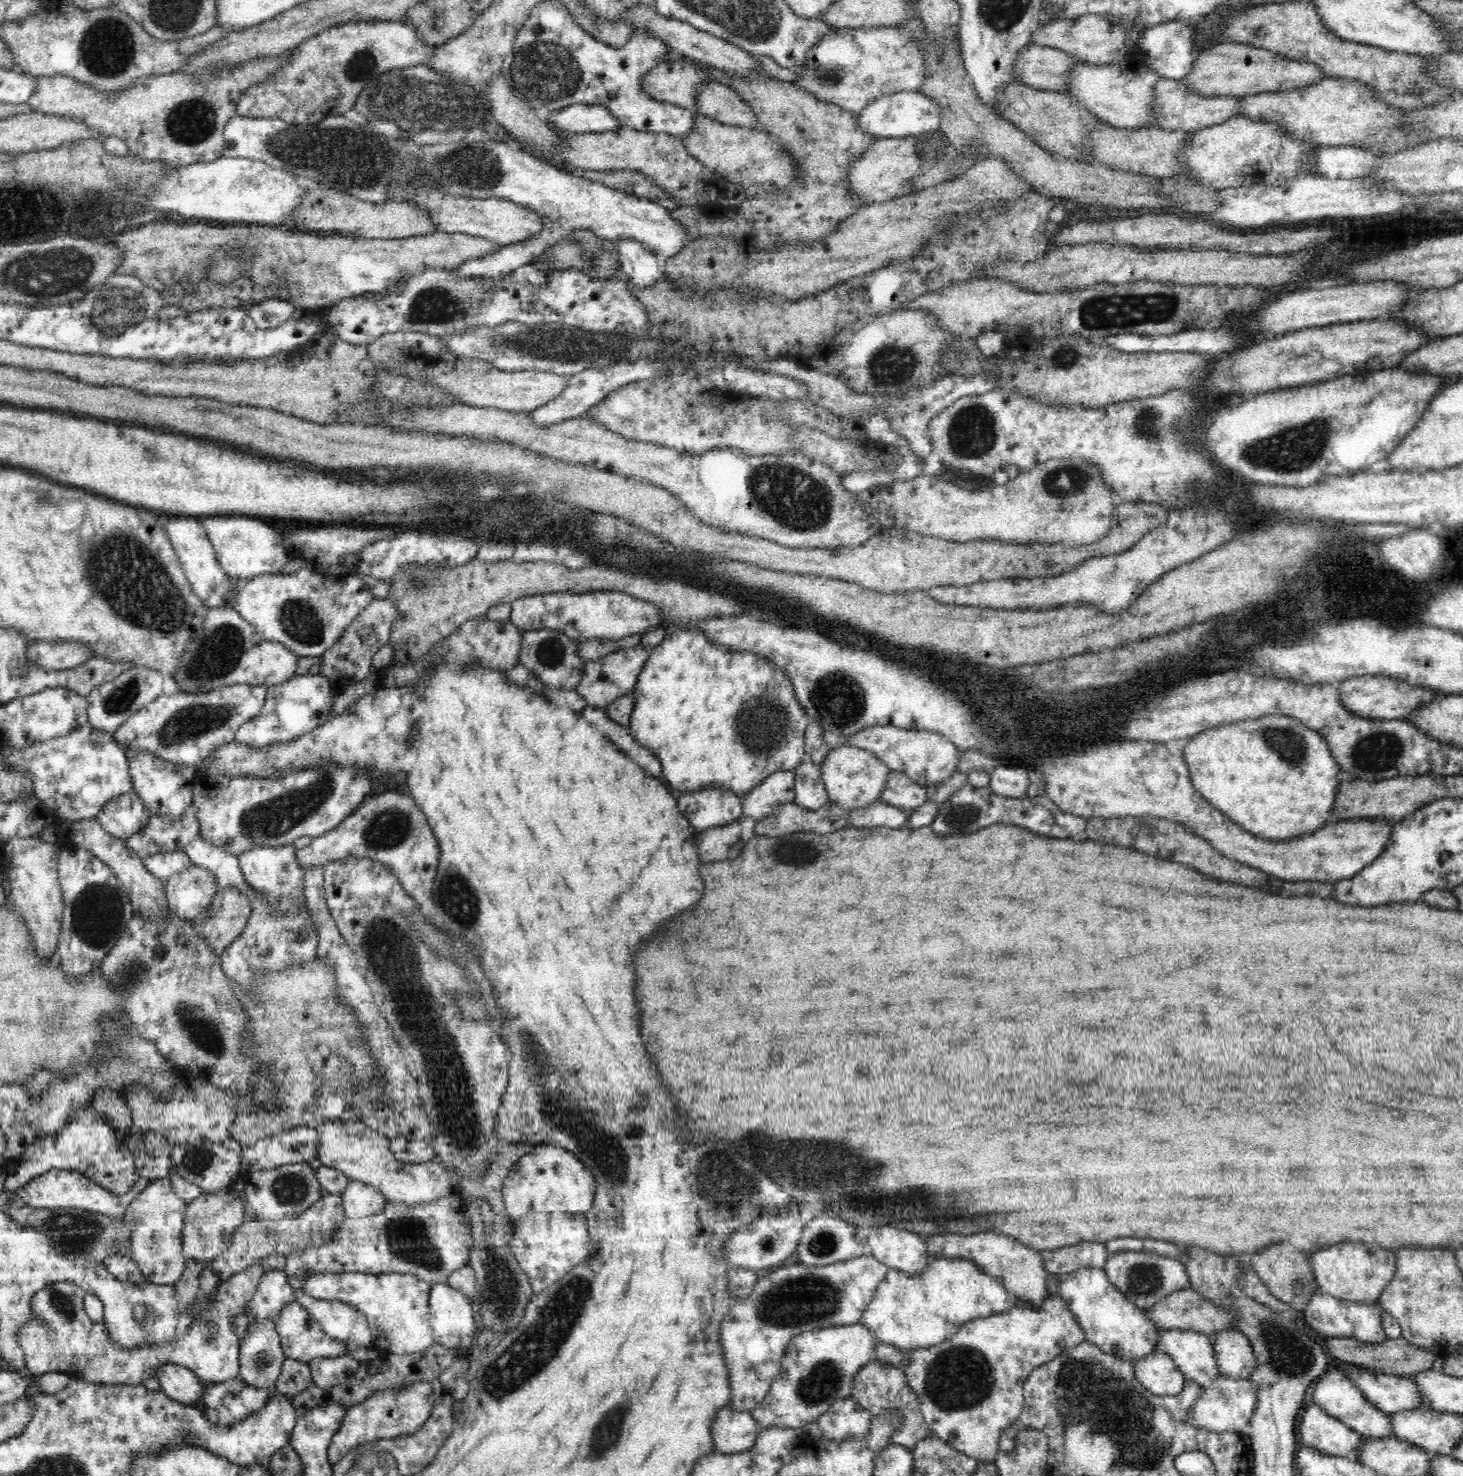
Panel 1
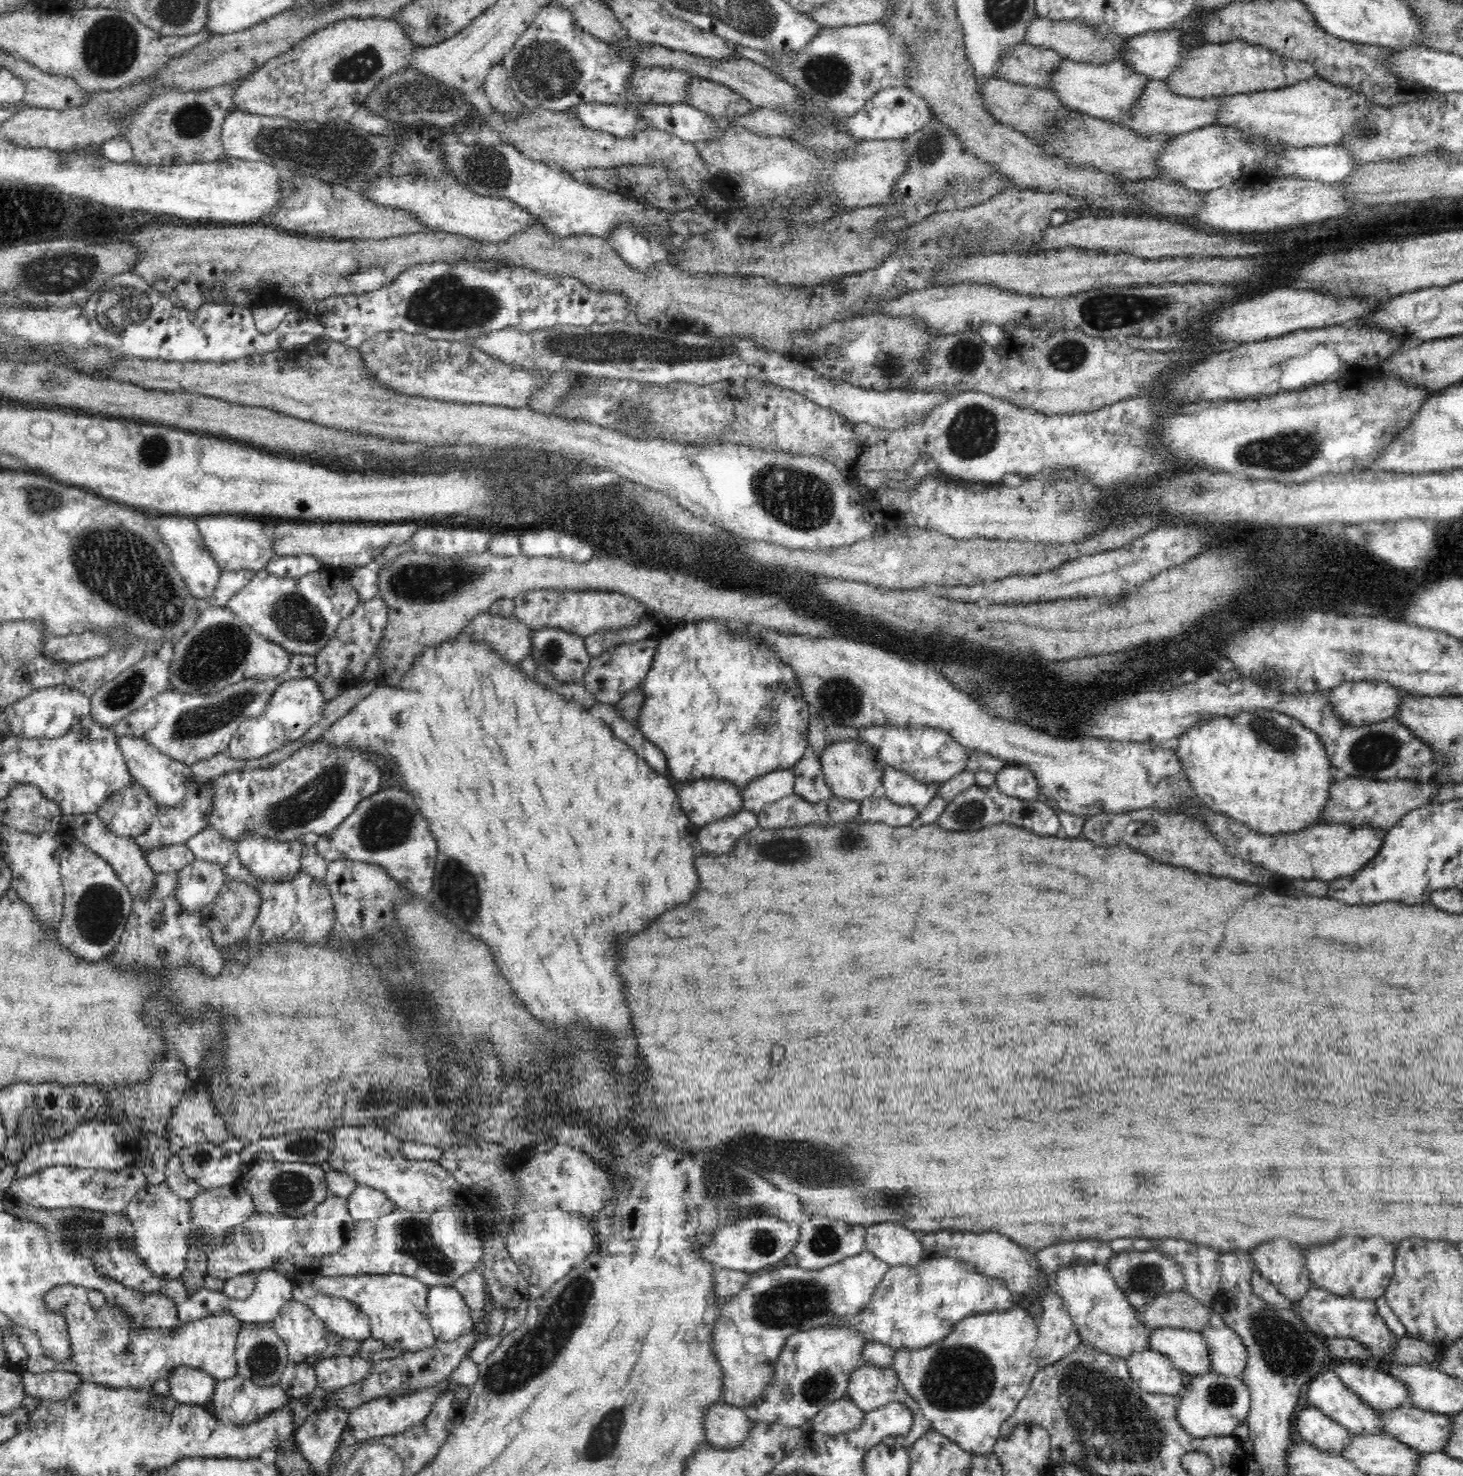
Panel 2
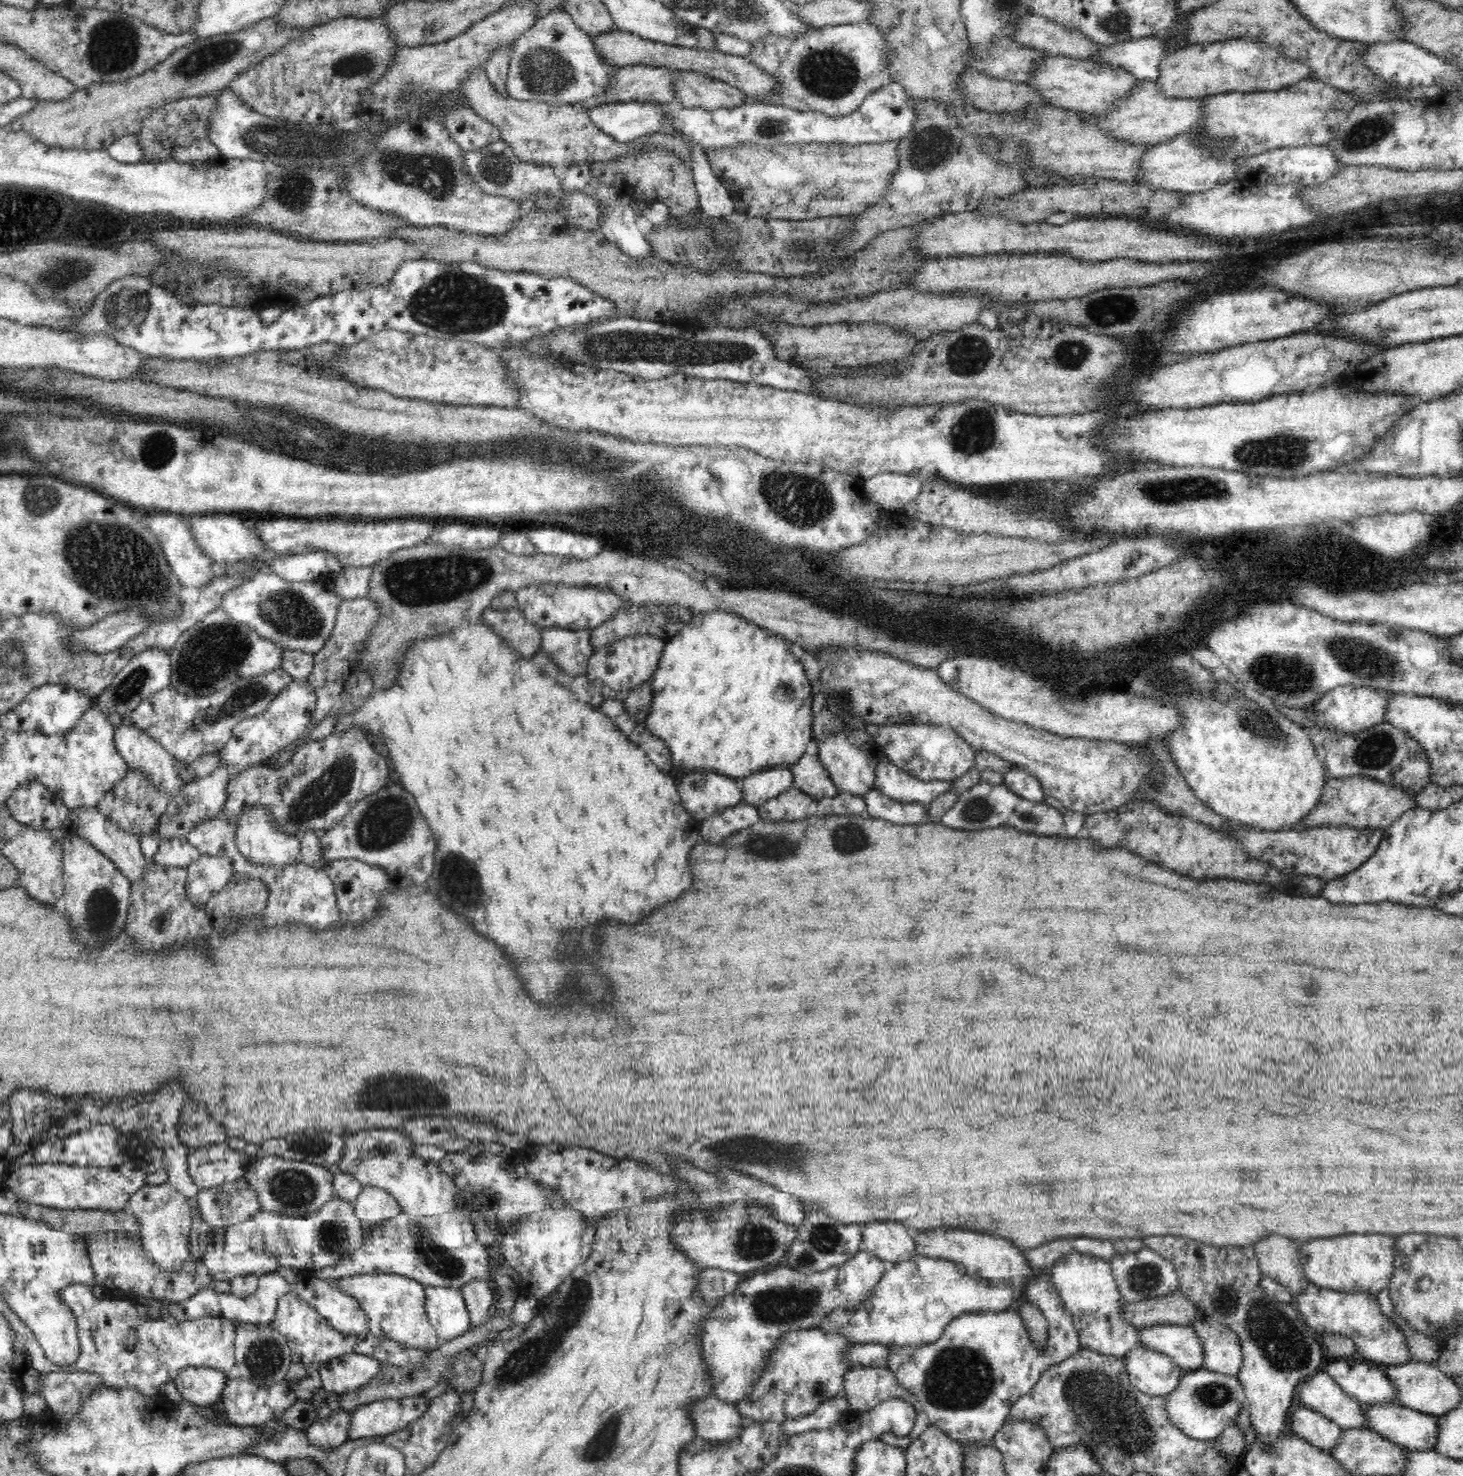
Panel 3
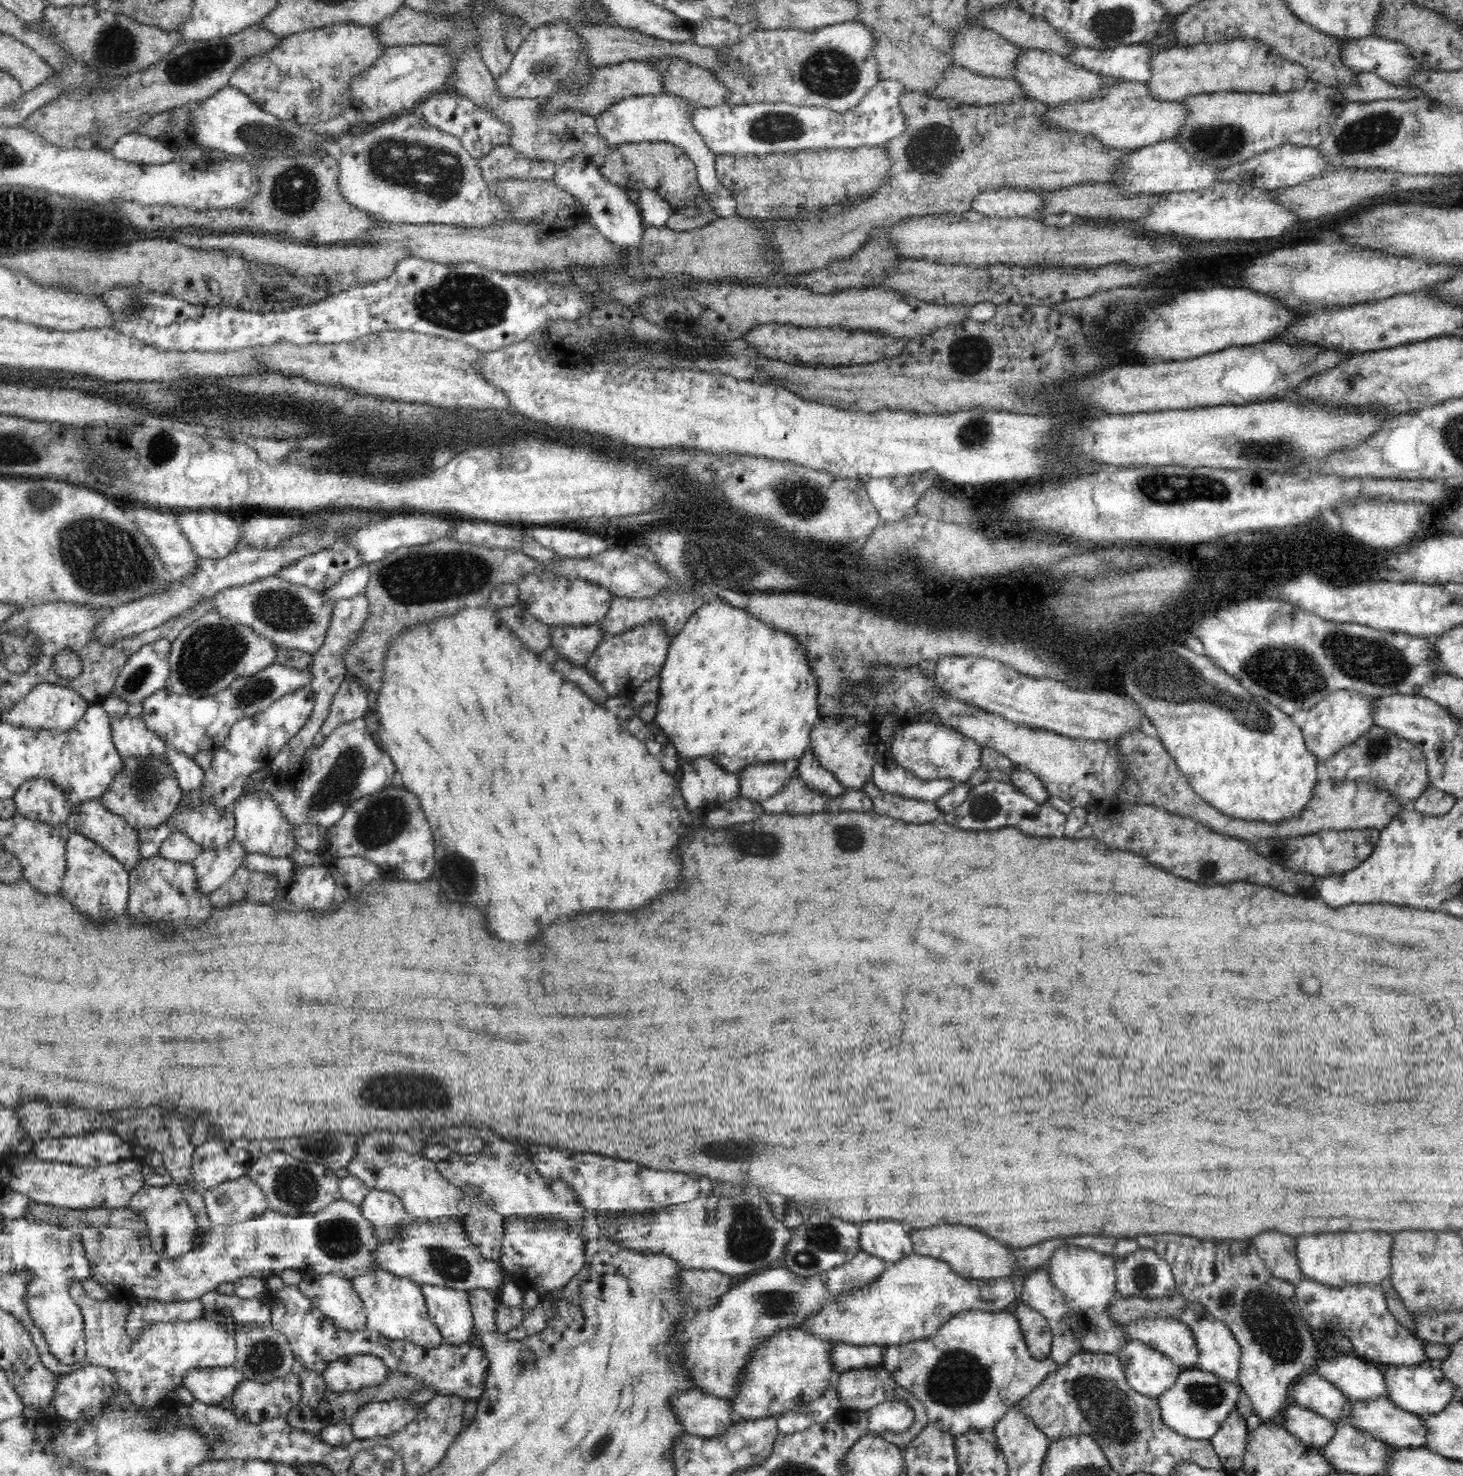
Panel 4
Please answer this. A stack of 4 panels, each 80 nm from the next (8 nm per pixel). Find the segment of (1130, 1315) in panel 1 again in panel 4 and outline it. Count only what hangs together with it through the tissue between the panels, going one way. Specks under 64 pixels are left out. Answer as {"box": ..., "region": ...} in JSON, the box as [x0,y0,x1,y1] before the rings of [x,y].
{"box":[1046,1245,1130,1355],"region":[[[1068,1245],[1056,1250],[1046,1269],[1070,1310],[1077,1314],[1080,1323],[1080,1342],[1084,1350],[1118,1355],[1130,1338],[1124,1325],[1114,1322],[1107,1313],[1108,1308],[1112,1308],[1112,1304],[1120,1298],[1117,1292],[1114,1257],[1076,1245]]]}

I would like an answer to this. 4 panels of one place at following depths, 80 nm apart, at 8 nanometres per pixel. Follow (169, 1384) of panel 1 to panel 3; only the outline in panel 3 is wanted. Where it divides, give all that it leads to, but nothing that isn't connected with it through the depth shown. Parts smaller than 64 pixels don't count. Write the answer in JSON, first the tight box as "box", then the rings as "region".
{"box":[174,1367,228,1407],"region":[[[188,1367],[180,1369],[174,1382],[182,1400],[198,1407],[209,1407],[220,1400],[228,1377],[216,1369]]]}

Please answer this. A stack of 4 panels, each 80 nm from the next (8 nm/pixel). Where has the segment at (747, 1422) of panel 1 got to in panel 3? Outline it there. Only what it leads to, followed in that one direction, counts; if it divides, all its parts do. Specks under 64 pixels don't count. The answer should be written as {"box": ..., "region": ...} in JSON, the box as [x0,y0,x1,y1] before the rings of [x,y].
{"box":[691,1395,744,1444],"region":[[[715,1395],[694,1403],[691,1408],[691,1417],[693,1418],[693,1424],[695,1424],[697,1436],[710,1443],[730,1444],[734,1438],[738,1438],[737,1436],[744,1428],[742,1427],[742,1416],[737,1405],[724,1402]]]}

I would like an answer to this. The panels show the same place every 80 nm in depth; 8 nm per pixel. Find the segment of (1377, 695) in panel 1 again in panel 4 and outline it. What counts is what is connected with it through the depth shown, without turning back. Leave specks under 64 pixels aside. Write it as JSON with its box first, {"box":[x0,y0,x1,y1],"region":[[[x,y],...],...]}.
{"box":[1301,690,1378,763],"region":[[[1336,690],[1321,699],[1308,712],[1308,720],[1301,726],[1306,746],[1318,762],[1325,763],[1342,746],[1348,746],[1374,726],[1378,698],[1370,697],[1354,690]]]}

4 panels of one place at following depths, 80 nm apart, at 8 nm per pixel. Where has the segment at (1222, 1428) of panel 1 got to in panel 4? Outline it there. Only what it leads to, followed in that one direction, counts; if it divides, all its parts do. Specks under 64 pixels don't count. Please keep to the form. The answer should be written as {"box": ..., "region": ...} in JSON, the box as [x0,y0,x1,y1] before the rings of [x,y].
{"box":[1159,1369,1241,1441],"region":[[[1182,1369],[1174,1386],[1159,1396],[1161,1417],[1178,1434],[1198,1441],[1211,1440],[1236,1409],[1241,1392],[1238,1381],[1230,1382],[1202,1369]]]}

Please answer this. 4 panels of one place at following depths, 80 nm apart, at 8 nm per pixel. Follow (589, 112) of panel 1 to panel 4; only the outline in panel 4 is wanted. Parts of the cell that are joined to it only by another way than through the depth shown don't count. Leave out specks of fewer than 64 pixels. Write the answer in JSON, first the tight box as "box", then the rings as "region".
{"box":[594,93,738,218],"region":[[[666,93],[665,95],[642,95],[630,97],[611,104],[604,112],[594,116],[601,135],[611,144],[621,146],[626,143],[663,142],[670,143],[685,150],[689,159],[696,167],[696,178],[700,185],[702,197],[713,208],[717,218],[737,215],[738,207],[735,198],[731,195],[717,177],[714,164],[714,154],[710,155],[702,137],[694,131],[690,123],[690,108],[696,107],[680,97]]]}

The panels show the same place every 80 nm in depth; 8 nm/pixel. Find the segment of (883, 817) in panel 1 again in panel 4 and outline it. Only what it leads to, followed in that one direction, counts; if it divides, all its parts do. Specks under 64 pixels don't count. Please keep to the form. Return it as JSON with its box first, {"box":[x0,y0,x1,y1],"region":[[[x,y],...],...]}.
{"box":[864,781,940,824],"region":[[[870,781],[868,786],[864,788],[864,791],[868,797],[870,797],[870,801],[872,801],[872,806],[874,810],[878,814],[882,814],[882,816],[892,816],[892,818],[900,818],[900,820],[904,820],[904,822],[916,822],[916,824],[924,824],[924,822],[930,822],[930,820],[936,820],[938,816],[940,816],[940,811],[938,811],[938,807],[936,807],[935,801],[916,801],[916,800],[908,800],[908,798],[898,797],[896,795],[888,794],[887,792],[881,791],[876,785],[874,785],[873,781]]]}

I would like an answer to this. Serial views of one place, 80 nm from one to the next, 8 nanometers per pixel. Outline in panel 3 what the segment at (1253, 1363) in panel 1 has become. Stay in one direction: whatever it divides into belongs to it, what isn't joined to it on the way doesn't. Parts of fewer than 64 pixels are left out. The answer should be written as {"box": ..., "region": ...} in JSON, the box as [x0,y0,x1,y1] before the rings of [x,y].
{"box":[1193,1314,1243,1376],"region":[[[1202,1314],[1193,1324],[1204,1347],[1205,1368],[1228,1376],[1239,1375],[1243,1350],[1237,1334],[1228,1326]]]}

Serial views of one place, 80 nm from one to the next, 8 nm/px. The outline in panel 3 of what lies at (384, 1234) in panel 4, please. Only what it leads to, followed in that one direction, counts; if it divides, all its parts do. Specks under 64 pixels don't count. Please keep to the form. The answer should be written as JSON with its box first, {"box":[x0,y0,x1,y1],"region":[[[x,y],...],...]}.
{"box":[352,1186,401,1226],"region":[[[363,1186],[352,1206],[354,1215],[366,1226],[380,1225],[401,1212],[398,1202],[388,1192],[370,1186]]]}

